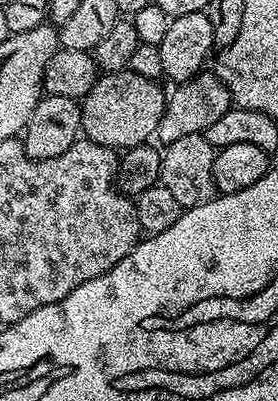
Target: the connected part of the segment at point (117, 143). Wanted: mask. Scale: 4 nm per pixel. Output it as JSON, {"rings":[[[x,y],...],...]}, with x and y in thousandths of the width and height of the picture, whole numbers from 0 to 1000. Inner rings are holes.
{"rings":[[[460,172],[353,190],[327,232],[291,257],[302,339],[335,357],[435,377],[532,354],[561,334],[590,284],[601,232],[579,222],[579,212]]]}

